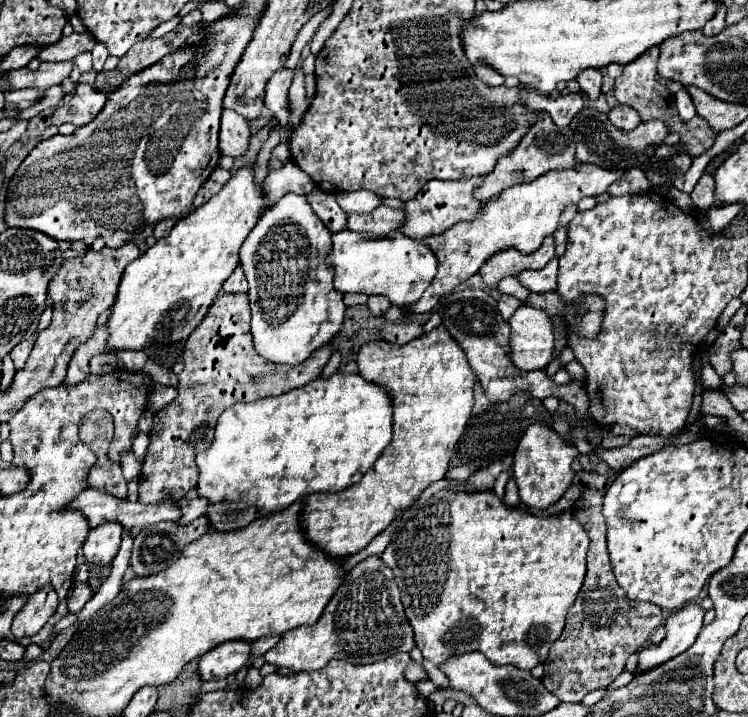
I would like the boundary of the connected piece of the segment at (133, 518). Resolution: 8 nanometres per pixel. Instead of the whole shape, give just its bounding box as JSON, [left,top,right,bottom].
[66,488,180,530]

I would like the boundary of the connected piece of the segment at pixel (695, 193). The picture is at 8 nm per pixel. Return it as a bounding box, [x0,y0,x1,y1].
[692,174,724,210]

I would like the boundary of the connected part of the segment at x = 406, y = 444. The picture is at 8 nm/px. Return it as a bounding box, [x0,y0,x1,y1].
[300,324,476,560]

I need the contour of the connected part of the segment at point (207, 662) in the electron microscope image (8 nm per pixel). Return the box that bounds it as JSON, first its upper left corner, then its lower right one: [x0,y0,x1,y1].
[198,640,250,682]

